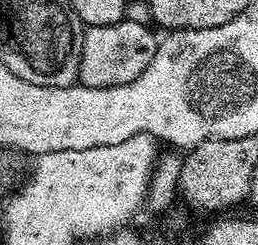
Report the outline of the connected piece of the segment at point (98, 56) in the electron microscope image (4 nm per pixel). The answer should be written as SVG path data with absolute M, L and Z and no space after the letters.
M127 18L121 20L116 26L86 28L78 71L81 87L111 88L112 86L124 86L132 82L132 78L140 78L148 62L152 62L159 42L159 37L154 36L155 29L149 23L146 24L141 24L133 18Z

